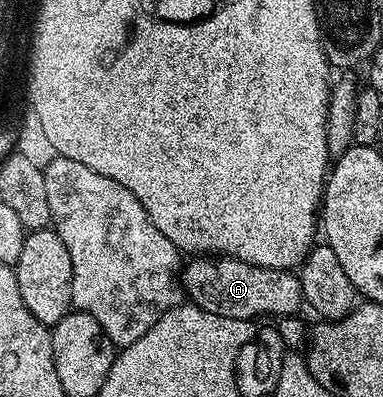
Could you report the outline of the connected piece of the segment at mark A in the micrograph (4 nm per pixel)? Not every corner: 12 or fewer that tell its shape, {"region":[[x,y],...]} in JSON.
{"region":[[198,255],[180,276],[192,304],[228,319],[293,317],[299,274]]}

